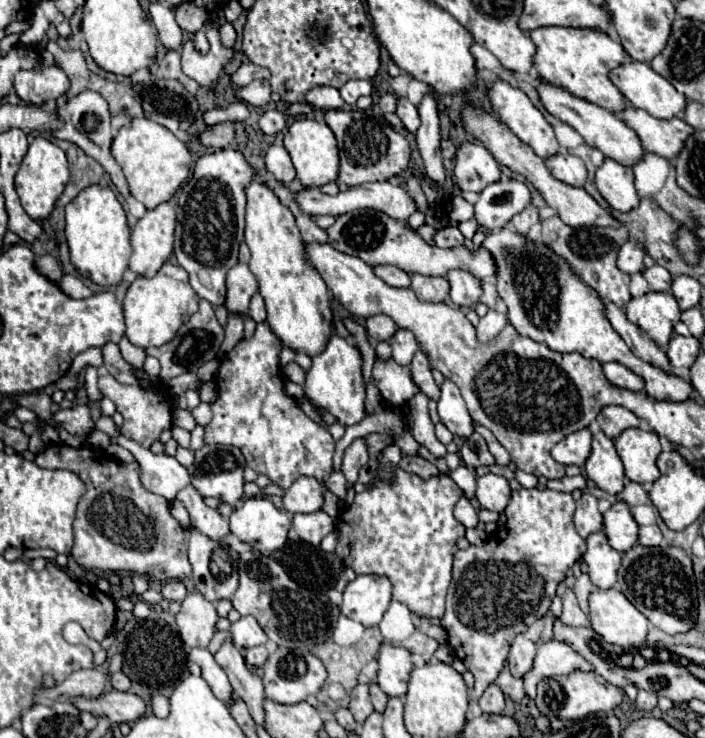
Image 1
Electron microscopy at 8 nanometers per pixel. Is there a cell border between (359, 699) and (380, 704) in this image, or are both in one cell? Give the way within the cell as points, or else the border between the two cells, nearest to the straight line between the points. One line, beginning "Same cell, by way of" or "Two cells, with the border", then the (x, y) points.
Two cells, with the border (368, 683), (370, 698), (372, 701), (372, 706), (374, 707), (375, 711)

